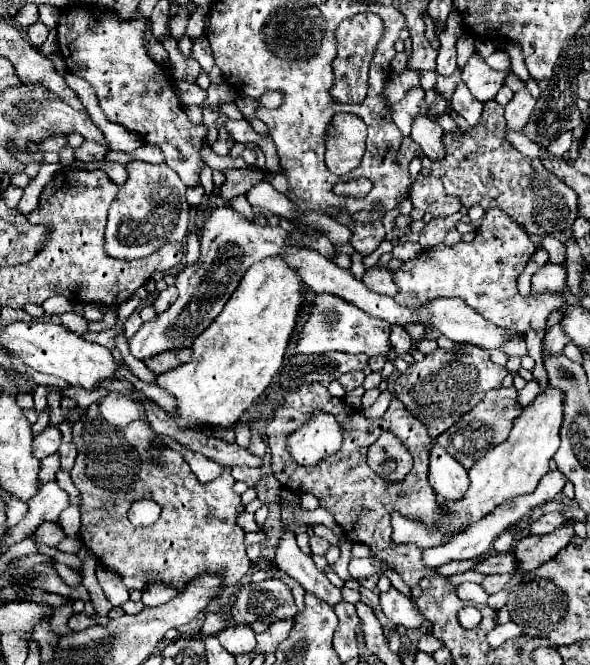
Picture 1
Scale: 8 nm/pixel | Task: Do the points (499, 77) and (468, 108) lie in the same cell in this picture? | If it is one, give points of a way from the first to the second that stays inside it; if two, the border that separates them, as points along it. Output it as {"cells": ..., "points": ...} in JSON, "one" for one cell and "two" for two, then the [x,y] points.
{"cells":"two","points":[[462,81],[466,83],[468,89],[470,90],[470,93],[483,104]]}

